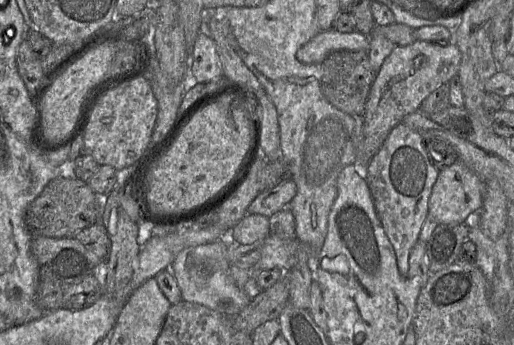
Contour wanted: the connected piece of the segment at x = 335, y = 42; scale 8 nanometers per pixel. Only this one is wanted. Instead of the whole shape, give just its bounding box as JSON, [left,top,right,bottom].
[296,29,369,64]

